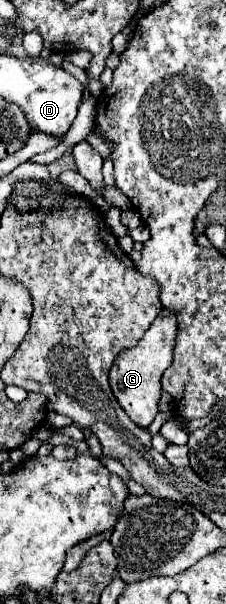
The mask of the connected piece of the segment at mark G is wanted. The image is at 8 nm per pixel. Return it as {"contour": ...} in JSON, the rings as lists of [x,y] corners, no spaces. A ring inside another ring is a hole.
{"contour":[[[162,309],[162,313],[154,319],[150,329],[144,333],[142,341],[138,341],[136,347],[122,351],[110,371],[110,387],[114,397],[118,399],[120,407],[126,411],[126,415],[138,425],[148,427],[154,417],[158,415],[158,401],[160,401],[160,379],[162,373],[172,363],[172,349],[174,349],[174,337],[176,337],[176,315],[170,309]]]}

